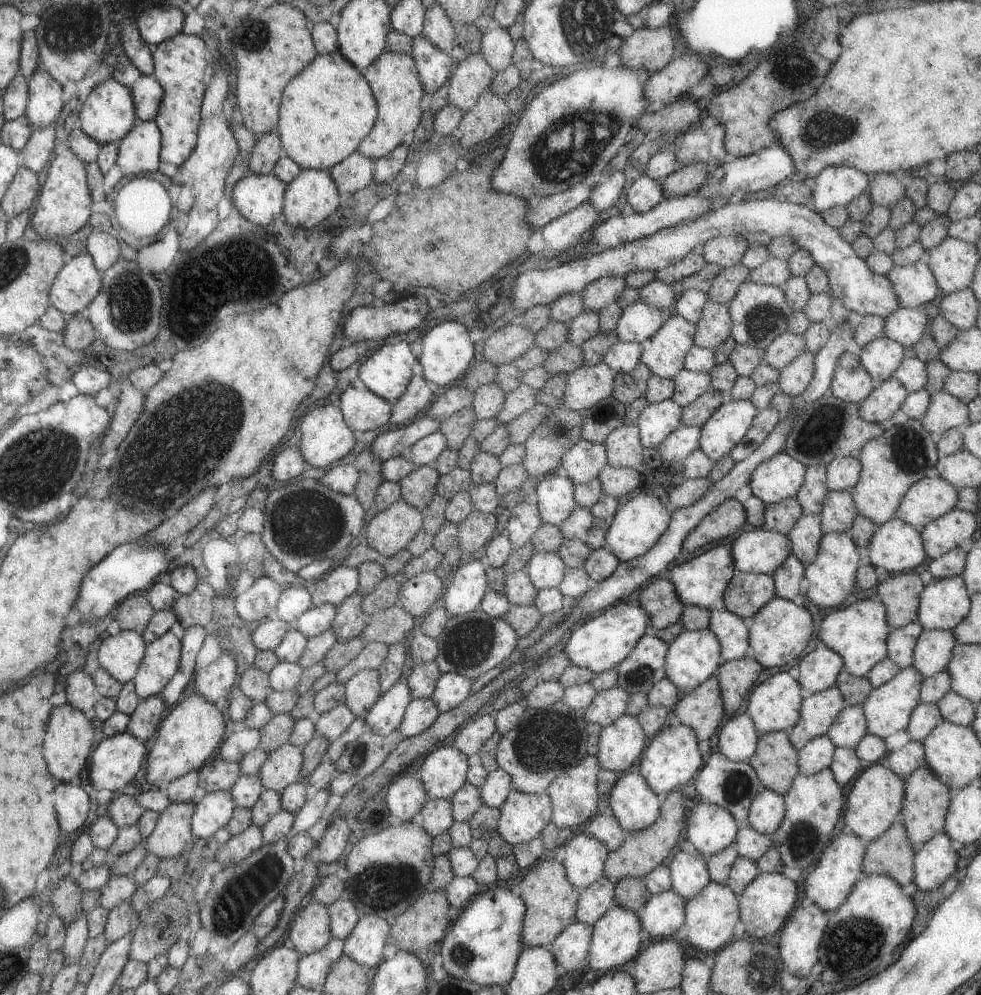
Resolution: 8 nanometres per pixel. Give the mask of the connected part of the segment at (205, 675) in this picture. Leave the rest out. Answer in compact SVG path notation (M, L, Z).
M221 651L221 654L216 660L210 664L194 671L195 678L193 678L193 692L201 698L207 699L214 703L217 698L227 696L233 682L235 682L235 659L232 652Z

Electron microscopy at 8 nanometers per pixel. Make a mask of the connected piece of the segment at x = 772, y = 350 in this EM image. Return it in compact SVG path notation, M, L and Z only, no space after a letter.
M785 330L764 348L761 363L780 371L805 350L806 346L802 335L796 335Z

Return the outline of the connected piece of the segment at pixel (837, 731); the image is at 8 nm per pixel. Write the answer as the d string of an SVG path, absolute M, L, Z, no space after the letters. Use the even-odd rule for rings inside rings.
M860 704L843 707L826 732L835 747L854 748L866 735L866 722Z

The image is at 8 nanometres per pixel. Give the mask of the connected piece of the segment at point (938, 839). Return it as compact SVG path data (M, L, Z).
M939 832L924 842L912 858L913 884L916 890L932 891L941 886L957 868L957 846Z

